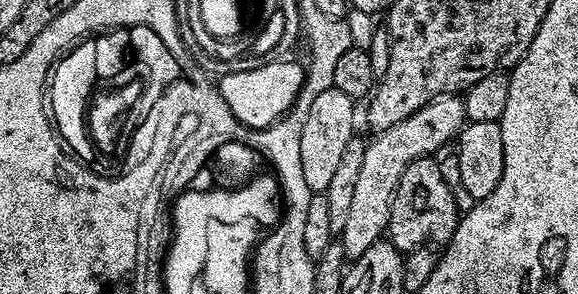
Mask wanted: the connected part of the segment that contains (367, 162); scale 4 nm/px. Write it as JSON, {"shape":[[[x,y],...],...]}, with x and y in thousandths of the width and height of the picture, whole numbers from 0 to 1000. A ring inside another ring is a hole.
{"shape":[[[789,323],[765,327],[758,340],[749,340],[739,361],[728,364],[718,388],[701,401],[697,415],[685,418],[683,429],[676,429],[663,449],[651,452],[649,473],[652,480],[647,490],[640,486],[628,524],[628,565],[621,578],[621,605],[614,629],[614,650],[611,650],[604,735],[587,806],[599,874],[606,888],[623,878],[628,850],[635,850],[651,816],[661,813],[668,799],[673,745],[676,741],[676,687],[680,684],[683,646],[690,633],[690,605],[697,605],[697,578],[704,578],[704,565],[728,531],[756,524],[756,514],[770,486],[779,473],[780,483],[796,452],[804,418],[803,344]]]}

